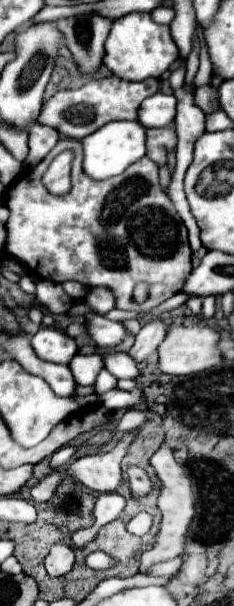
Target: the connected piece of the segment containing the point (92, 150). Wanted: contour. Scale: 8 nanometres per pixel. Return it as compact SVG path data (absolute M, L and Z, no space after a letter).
M127 120L109 122L109 124L101 126L97 132L85 136L81 142L83 142L83 154L85 154L83 170L85 170L85 174L89 174L95 180L103 180L103 178L121 174L129 164L137 162L147 152L145 126L141 126L141 122L135 122L135 120L133 122L127 122Z

